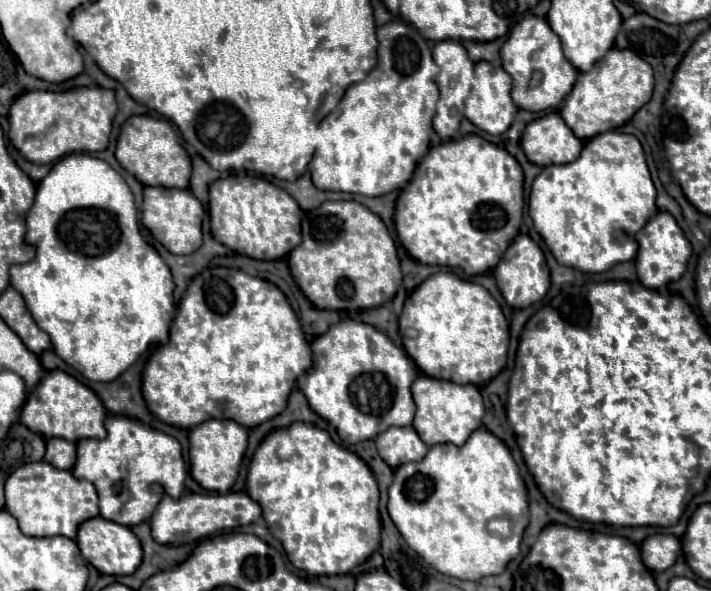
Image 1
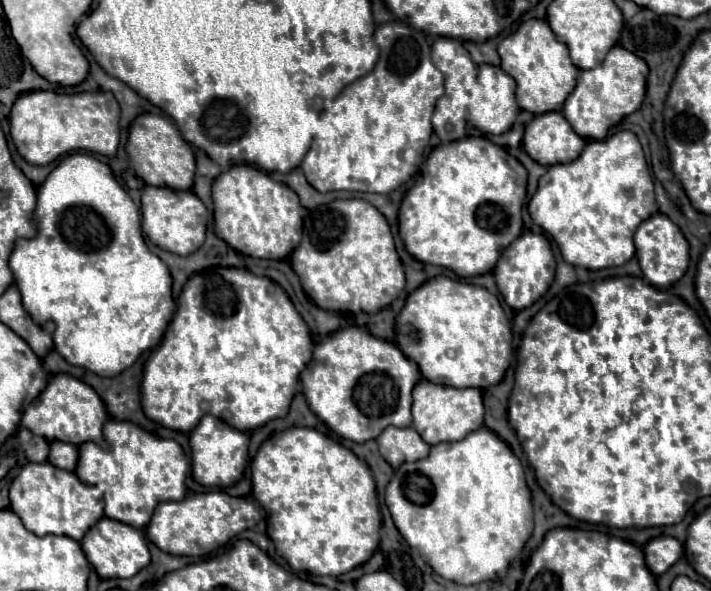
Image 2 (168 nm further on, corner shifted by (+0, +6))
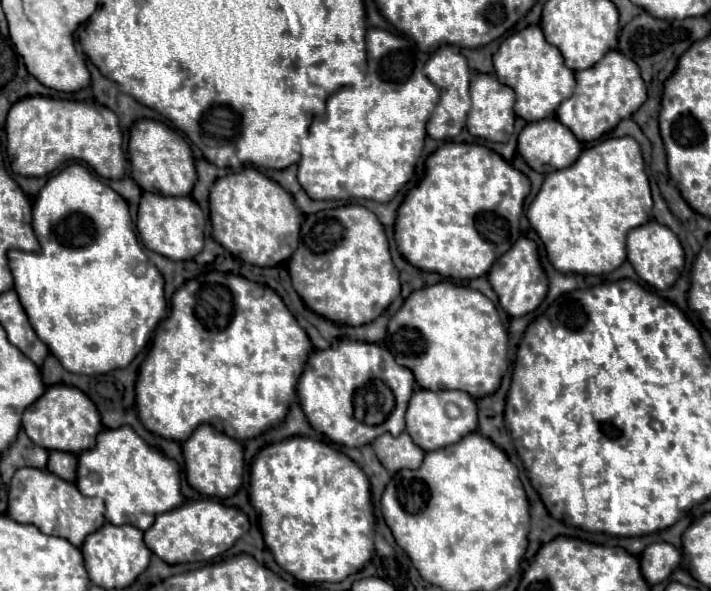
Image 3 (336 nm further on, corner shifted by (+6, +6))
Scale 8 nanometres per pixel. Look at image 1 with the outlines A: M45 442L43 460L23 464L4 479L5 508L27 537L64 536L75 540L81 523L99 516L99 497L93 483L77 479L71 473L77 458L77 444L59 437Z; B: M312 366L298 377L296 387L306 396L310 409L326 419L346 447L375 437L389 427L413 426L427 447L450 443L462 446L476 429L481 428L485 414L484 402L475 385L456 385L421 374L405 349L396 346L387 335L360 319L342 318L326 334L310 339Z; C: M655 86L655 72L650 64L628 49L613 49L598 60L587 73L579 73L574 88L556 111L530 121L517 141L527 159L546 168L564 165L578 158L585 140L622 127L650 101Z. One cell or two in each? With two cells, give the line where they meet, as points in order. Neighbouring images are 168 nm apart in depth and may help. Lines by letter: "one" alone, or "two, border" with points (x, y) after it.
A: two, border (42, 461), (56, 467), (70, 471)
B: two, border (420, 373), (410, 386), (411, 398), (414, 404), (413, 425)
C: two, border (558, 110), (558, 114), (568, 128), (583, 141)

